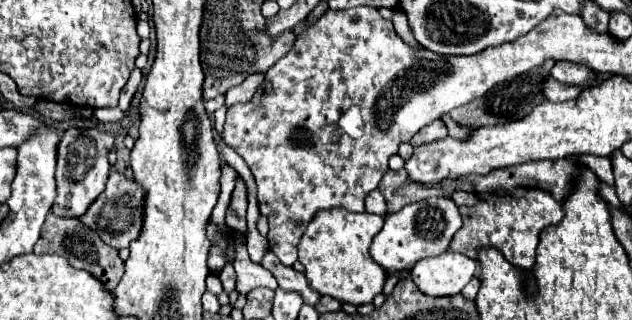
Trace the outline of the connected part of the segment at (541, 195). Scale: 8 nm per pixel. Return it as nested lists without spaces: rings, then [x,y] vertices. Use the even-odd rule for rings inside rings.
[[[522,190],[516,192],[480,192],[482,202],[476,206],[460,206],[462,214],[462,228],[454,234],[450,242],[450,250],[466,254],[470,258],[476,258],[476,250],[480,246],[494,246],[498,248],[510,264],[530,270],[534,266],[536,246],[540,230],[548,224],[556,224],[562,220],[564,212],[560,204],[546,192],[546,190]]]

